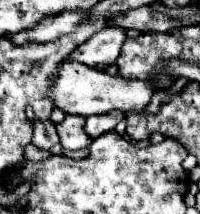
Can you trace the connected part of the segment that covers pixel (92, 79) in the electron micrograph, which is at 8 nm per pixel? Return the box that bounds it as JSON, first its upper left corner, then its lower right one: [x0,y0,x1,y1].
[50,61,158,117]

